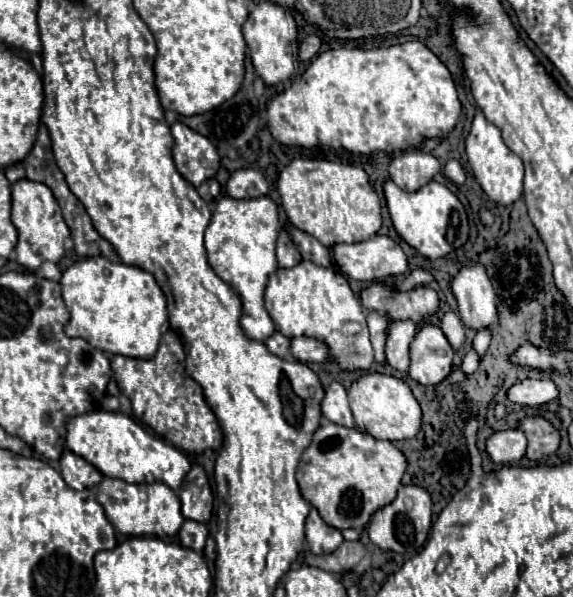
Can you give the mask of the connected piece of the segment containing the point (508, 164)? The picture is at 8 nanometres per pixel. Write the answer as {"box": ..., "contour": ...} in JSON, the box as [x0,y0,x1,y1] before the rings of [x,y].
{"box":[466,107,524,205],"contour":[[[476,107],[476,115],[472,121],[472,129],[470,135],[466,137],[466,155],[468,155],[468,163],[474,171],[476,181],[480,183],[482,191],[496,203],[500,205],[512,205],[514,201],[518,201],[522,197],[522,179],[524,179],[524,165],[520,161],[518,155],[514,155],[502,135],[500,129],[496,125],[492,125],[490,121],[486,121],[484,113]]]}

